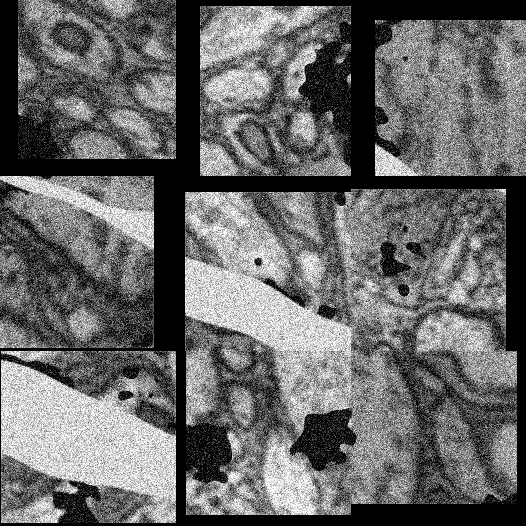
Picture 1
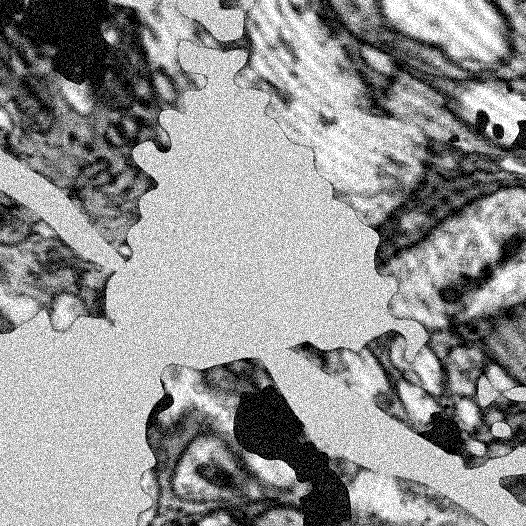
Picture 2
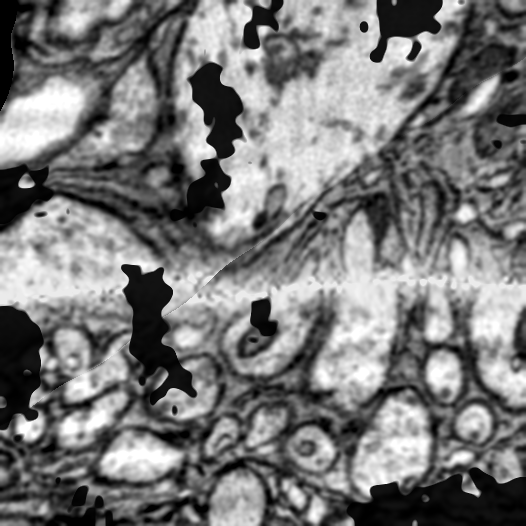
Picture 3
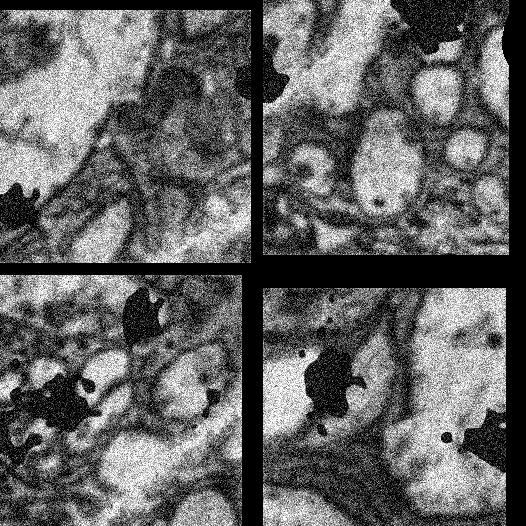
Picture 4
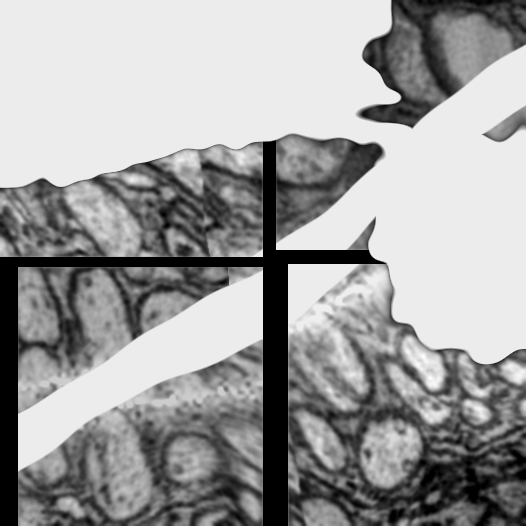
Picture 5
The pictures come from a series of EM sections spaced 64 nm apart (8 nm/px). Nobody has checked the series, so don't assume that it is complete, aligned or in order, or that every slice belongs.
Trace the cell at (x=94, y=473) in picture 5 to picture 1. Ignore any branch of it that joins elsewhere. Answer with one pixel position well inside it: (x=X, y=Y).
(x=287, y=483)

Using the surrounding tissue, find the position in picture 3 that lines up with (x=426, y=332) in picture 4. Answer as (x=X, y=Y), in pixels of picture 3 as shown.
(x=193, y=53)

